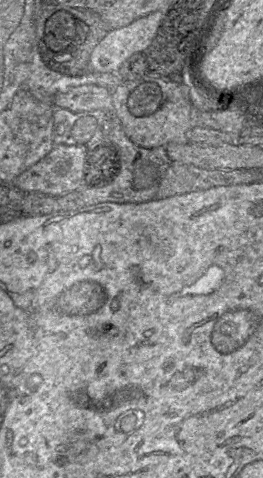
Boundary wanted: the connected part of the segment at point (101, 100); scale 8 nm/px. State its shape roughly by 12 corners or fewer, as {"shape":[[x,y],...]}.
{"shape":[[82,85],[53,97],[54,108],[112,111],[112,90]]}

